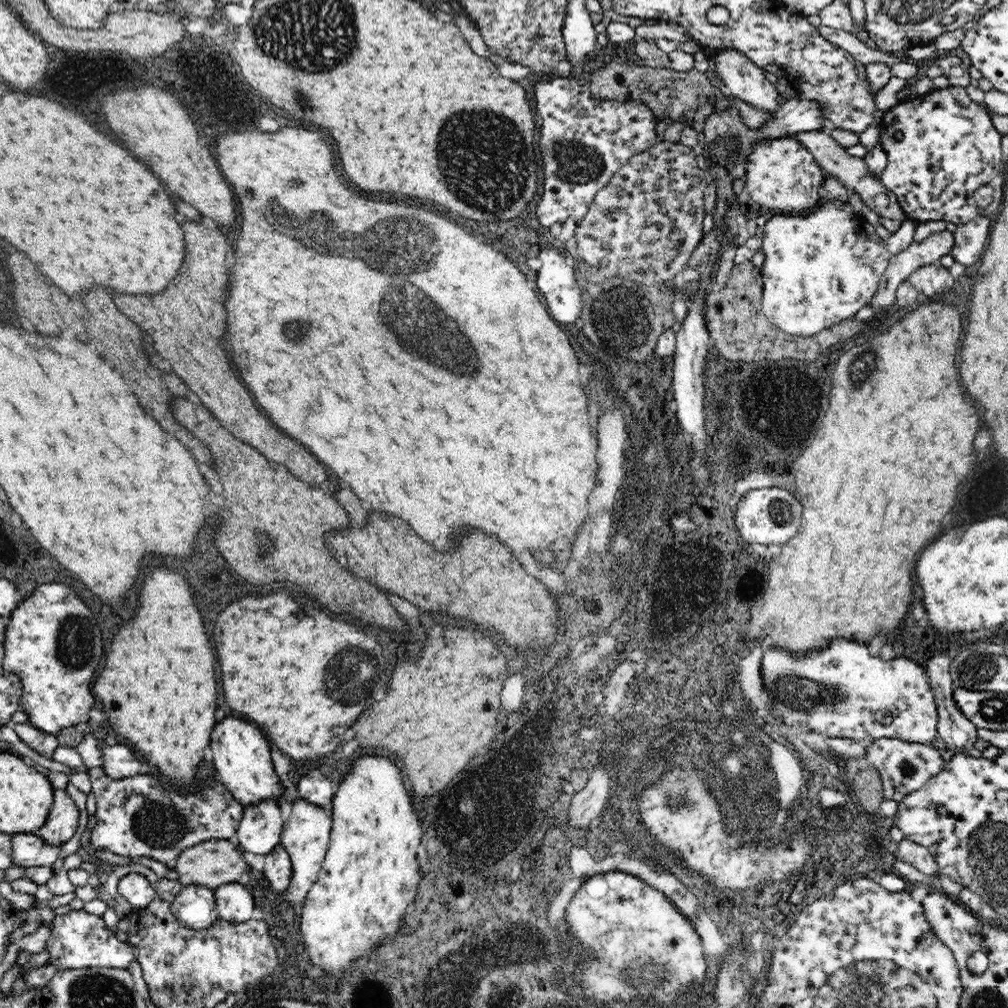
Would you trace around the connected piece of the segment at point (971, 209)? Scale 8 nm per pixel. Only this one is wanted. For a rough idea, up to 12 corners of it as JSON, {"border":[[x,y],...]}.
{"border":[[966,88],[887,112],[879,178],[909,220],[960,225],[1005,165]]}

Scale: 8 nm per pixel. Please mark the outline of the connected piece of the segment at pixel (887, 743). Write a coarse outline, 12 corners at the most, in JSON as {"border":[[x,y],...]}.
{"border":[[873,740],[861,764],[900,802],[945,765],[931,744]]}

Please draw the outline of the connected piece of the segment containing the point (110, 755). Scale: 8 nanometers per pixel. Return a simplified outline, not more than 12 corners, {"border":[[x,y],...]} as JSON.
{"border":[[126,745],[101,748],[102,770],[115,780],[137,776],[140,759]]}

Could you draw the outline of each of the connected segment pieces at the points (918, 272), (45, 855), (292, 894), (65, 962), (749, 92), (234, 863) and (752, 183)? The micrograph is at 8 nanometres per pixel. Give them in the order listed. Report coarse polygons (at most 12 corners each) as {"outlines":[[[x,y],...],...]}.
{"outlines":[[[938,263],[907,280],[926,297],[948,292],[956,281]],[[13,834],[12,864],[51,867],[60,847]],[[295,799],[281,845],[292,863],[284,899],[298,906],[316,882],[332,819]],[[65,909],[45,943],[57,970],[127,970],[135,948],[102,917]],[[734,49],[712,52],[727,94],[768,113],[781,104],[765,70]],[[204,841],[182,850],[184,887],[236,883],[249,872],[237,843]],[[793,137],[755,142],[754,202],[800,212],[820,202],[821,166]]]}

